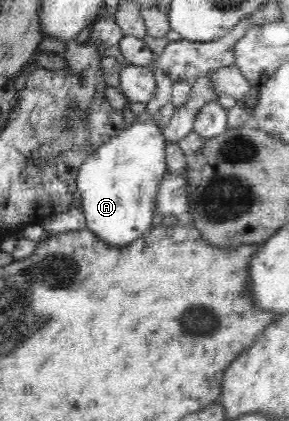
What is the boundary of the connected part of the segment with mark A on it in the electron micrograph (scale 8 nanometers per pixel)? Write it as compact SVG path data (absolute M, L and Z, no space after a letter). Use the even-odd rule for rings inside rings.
M144 116L100 145L82 163L77 173L77 191L81 193L86 228L108 245L124 247L144 236L151 226L156 192L162 175L167 173L166 145L164 134L153 118Z

